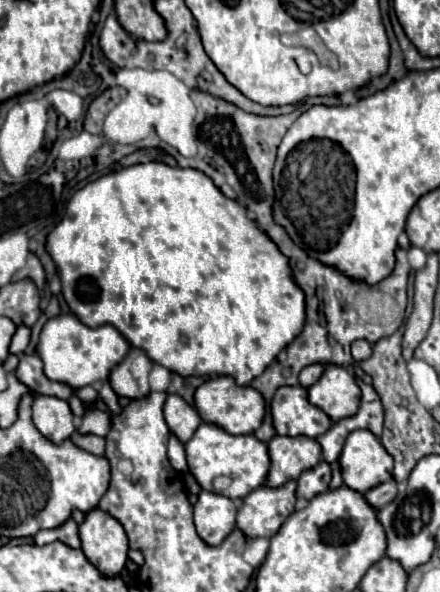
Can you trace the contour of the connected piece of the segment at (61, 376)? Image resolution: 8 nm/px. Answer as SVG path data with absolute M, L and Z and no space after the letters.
M58 314L50 318L44 324L40 332L40 342L36 346L36 354L44 362L44 374L50 380L66 382L72 388L82 388L94 382L106 382L110 370L118 362L122 362L128 350L130 344L114 326L104 324L98 328L88 328L74 314Z

